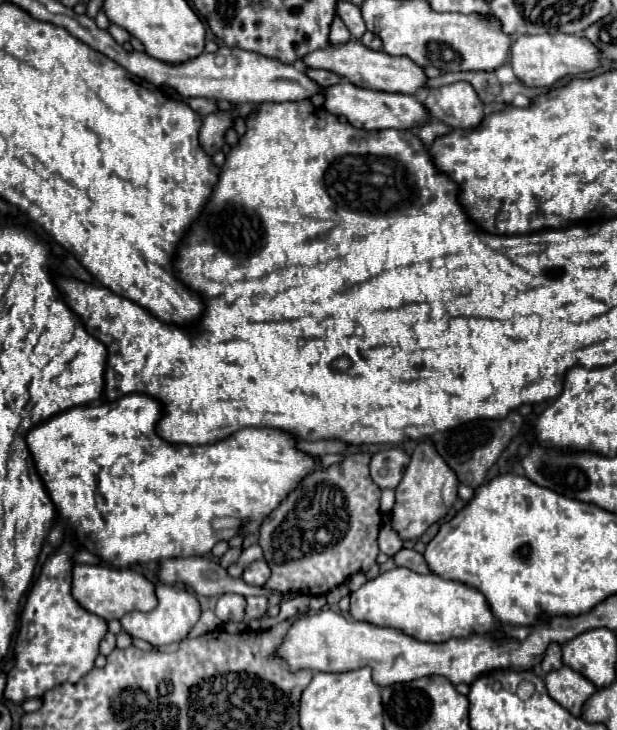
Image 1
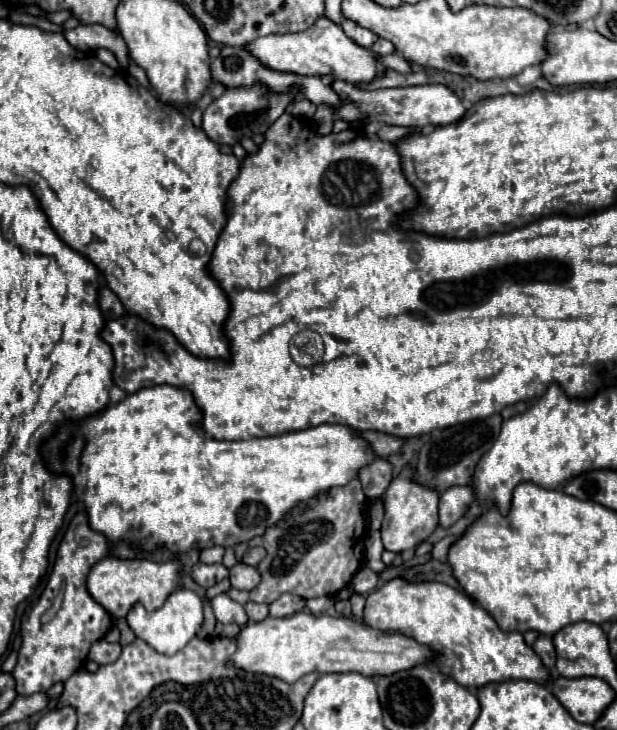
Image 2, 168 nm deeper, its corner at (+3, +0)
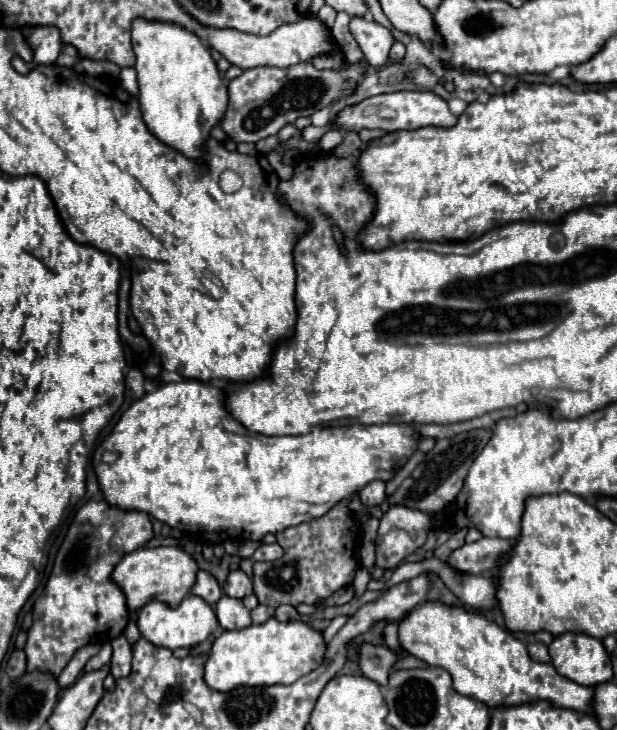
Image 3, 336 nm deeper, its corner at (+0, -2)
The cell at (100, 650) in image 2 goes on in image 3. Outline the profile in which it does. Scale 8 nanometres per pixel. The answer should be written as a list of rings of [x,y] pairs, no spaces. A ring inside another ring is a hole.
[[[125,634],[117,636],[113,642],[113,656],[111,656],[111,674],[115,678],[127,676],[131,672],[131,644],[127,642]]]

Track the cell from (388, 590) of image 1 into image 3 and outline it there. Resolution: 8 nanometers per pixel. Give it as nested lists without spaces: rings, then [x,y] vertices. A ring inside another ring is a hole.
[[[429,600],[409,610],[399,622],[399,644],[411,656],[427,662],[429,666],[447,670],[453,678],[453,688],[459,694],[471,696],[489,708],[517,706],[543,698],[561,708],[579,712],[591,710],[589,686],[575,684],[561,676],[553,664],[531,660],[525,644],[519,638],[487,620],[481,612]]]

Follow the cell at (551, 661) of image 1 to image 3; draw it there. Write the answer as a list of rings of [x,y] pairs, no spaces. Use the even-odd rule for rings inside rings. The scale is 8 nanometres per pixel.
[[[533,642],[533,644],[527,646],[527,650],[529,650],[529,656],[533,660],[537,660],[537,662],[551,662],[551,656],[549,656],[549,650],[547,650],[545,644]]]

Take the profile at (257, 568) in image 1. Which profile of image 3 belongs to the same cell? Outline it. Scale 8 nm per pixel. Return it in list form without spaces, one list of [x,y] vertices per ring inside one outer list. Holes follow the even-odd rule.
[[[233,570],[229,572],[223,590],[231,598],[243,598],[247,594],[253,594],[253,582],[243,570]]]

